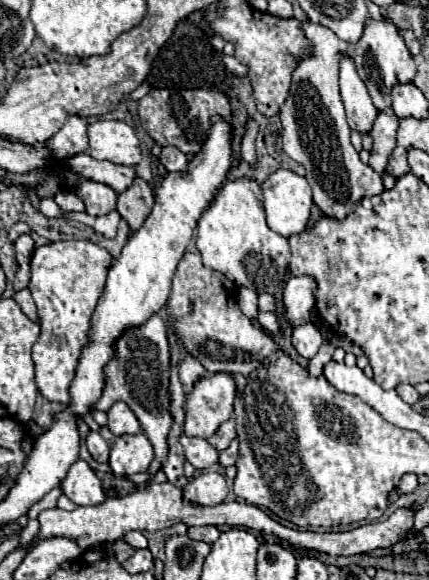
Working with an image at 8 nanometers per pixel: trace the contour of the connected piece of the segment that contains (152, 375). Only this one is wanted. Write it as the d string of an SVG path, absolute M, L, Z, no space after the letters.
M155 312L151 318L137 328L127 328L113 344L113 358L103 368L105 374L105 388L95 410L107 412L113 402L123 400L141 422L141 428L149 442L155 448L155 460L151 462L149 474L153 476L167 458L167 432L171 428L171 414L169 414L169 344L163 314Z

